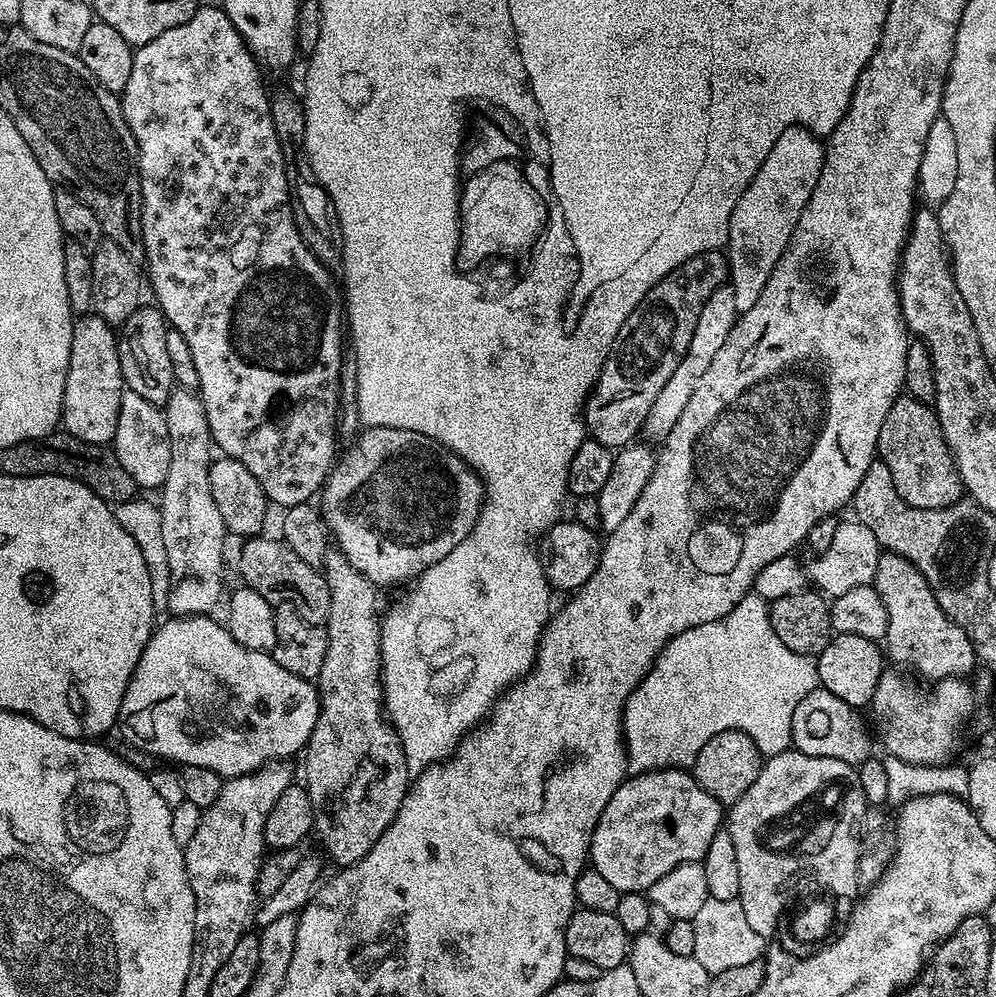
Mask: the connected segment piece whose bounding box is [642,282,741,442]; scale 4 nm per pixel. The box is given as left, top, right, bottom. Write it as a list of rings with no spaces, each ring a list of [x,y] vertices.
[[[724,283],[718,290],[714,290],[714,294],[710,294],[710,298],[706,298],[706,306],[702,306],[702,314],[698,314],[698,326],[694,326],[694,334],[690,337],[690,346],[682,362],[678,362],[674,374],[670,374],[670,382],[666,382],[666,386],[662,386],[662,391],[658,393],[658,398],[654,398],[650,414],[646,414],[646,422],[642,429],[645,441],[663,442],[670,434],[670,430],[674,430],[674,425],[677,424],[678,418],[682,418],[682,410],[686,410],[690,403],[699,380],[706,375],[706,370],[710,370],[718,350],[726,346],[726,338],[730,338],[730,330],[734,330],[740,313],[731,283]]]

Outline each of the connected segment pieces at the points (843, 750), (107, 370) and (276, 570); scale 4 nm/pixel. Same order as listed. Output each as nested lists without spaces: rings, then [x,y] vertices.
[[[821,688],[798,702],[791,718],[793,747],[810,757],[836,757],[857,767],[871,757],[872,740],[857,709]]]
[[[84,314],[73,323],[70,362],[66,374],[63,431],[91,444],[111,445],[118,426],[118,410],[122,402],[124,368],[120,364],[120,344],[113,325],[95,314]]]
[[[268,534],[249,536],[241,544],[244,544],[240,548],[240,576],[244,579],[241,580],[243,587],[262,594],[262,598],[266,598],[274,606],[278,604],[294,605],[298,614],[302,614],[302,618],[306,618],[306,622],[321,626],[327,625],[330,614],[330,590],[326,586],[321,569],[306,566],[306,562],[302,562],[302,558],[298,558],[298,554],[294,554],[294,550],[290,550],[290,546],[286,546],[283,539],[271,540]]]

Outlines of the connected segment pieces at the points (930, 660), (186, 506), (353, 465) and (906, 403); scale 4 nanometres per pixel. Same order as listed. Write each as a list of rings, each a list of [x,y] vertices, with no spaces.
[[[884,552],[878,558],[874,586],[886,606],[888,615],[888,633],[884,636],[886,656],[896,664],[905,664],[913,668],[929,682],[967,677],[978,661],[974,654],[974,646],[970,646],[970,638],[942,610],[938,598],[934,598],[934,590],[930,590],[930,582],[922,578],[918,566],[914,566],[906,558],[895,556],[892,552]]]
[[[177,387],[170,394],[170,398],[162,405],[162,411],[166,418],[166,426],[168,427],[168,437],[170,438],[170,470],[166,474],[166,482],[164,487],[159,489],[158,507],[162,514],[162,542],[166,546],[166,562],[170,562],[170,594],[168,595],[167,611],[173,617],[177,616],[207,616],[215,613],[216,603],[225,595],[224,592],[224,536],[226,537],[226,529],[222,522],[222,514],[218,514],[218,506],[214,502],[214,494],[210,494],[210,466],[214,459],[214,445],[212,442],[212,431],[210,430],[210,422],[206,422],[206,410],[204,404],[200,401],[199,395],[195,391],[187,388]]]
[[[365,427],[347,445],[347,448],[348,453],[345,456],[343,453],[333,463],[332,471],[328,473],[328,478],[318,496],[318,507],[324,521],[328,523],[328,531],[335,547],[346,556],[350,566],[354,566],[354,570],[358,570],[358,574],[365,576],[371,584],[383,586],[383,584],[406,583],[405,585],[407,585],[419,578],[430,566],[434,566],[434,562],[446,558],[446,554],[450,554],[450,550],[454,550],[454,546],[458,546],[458,542],[462,542],[468,537],[470,530],[476,524],[476,519],[480,516],[480,508],[484,504],[484,486],[480,483],[480,477],[472,471],[463,458],[456,456],[448,448],[443,448],[438,442],[426,438],[426,434],[418,434],[414,430],[398,430],[397,428]]]
[[[907,394],[901,395],[894,406],[890,406],[886,422],[882,422],[876,450],[879,459],[890,466],[894,490],[898,490],[898,494],[911,508],[945,508],[957,504],[965,495],[960,469],[948,449],[935,407],[923,404]]]

